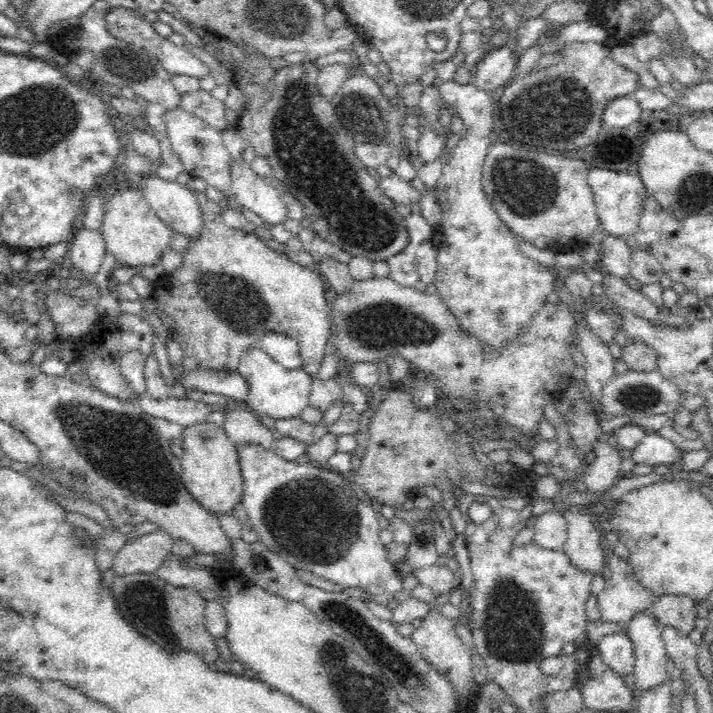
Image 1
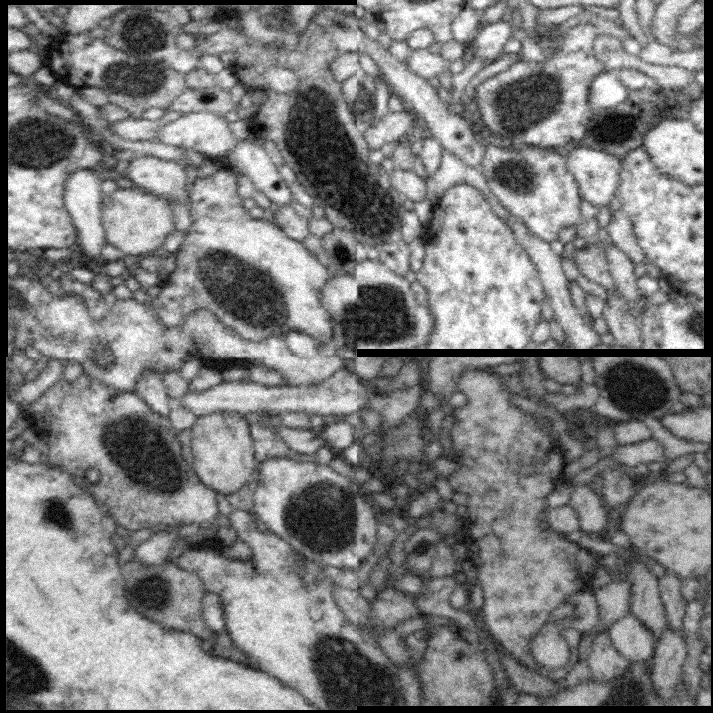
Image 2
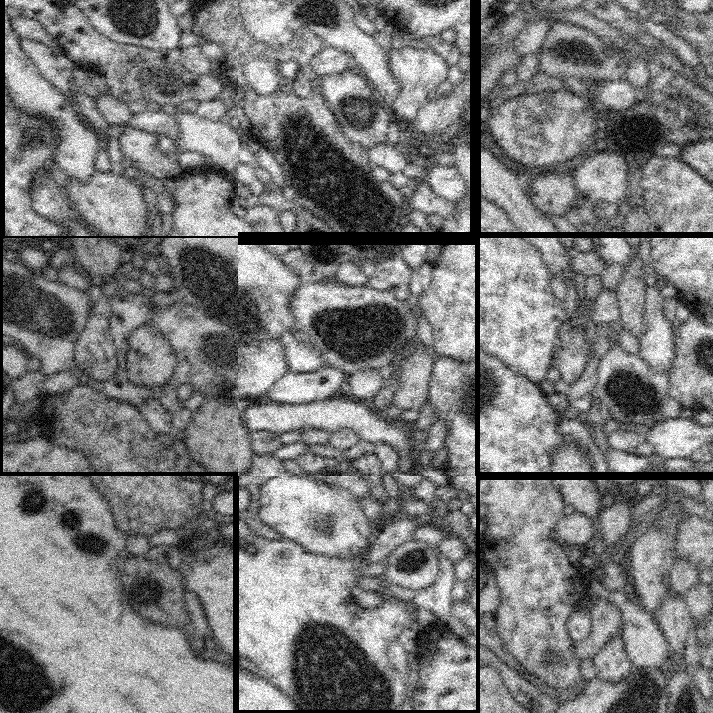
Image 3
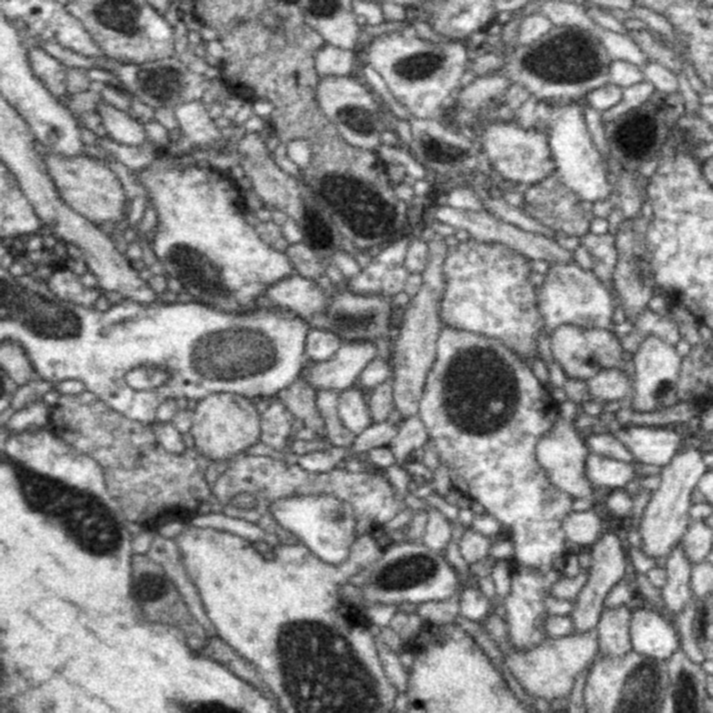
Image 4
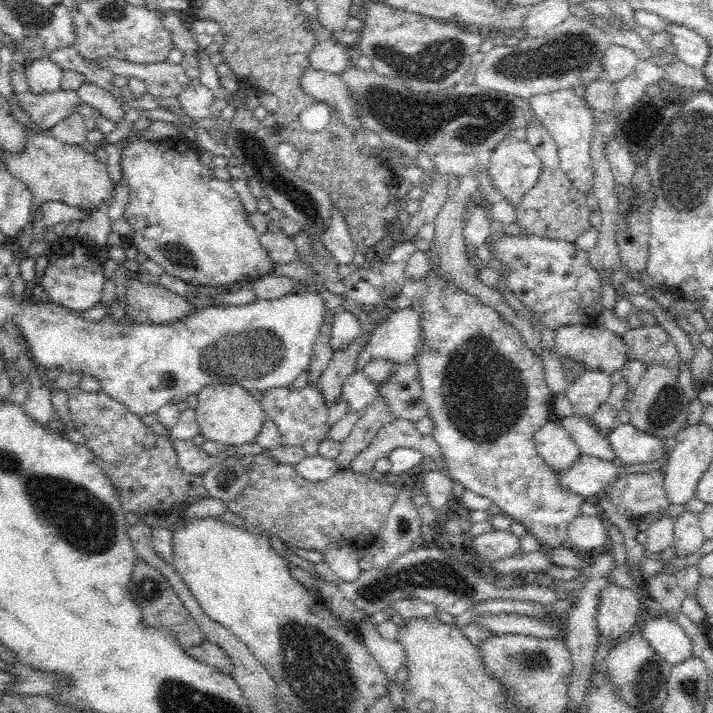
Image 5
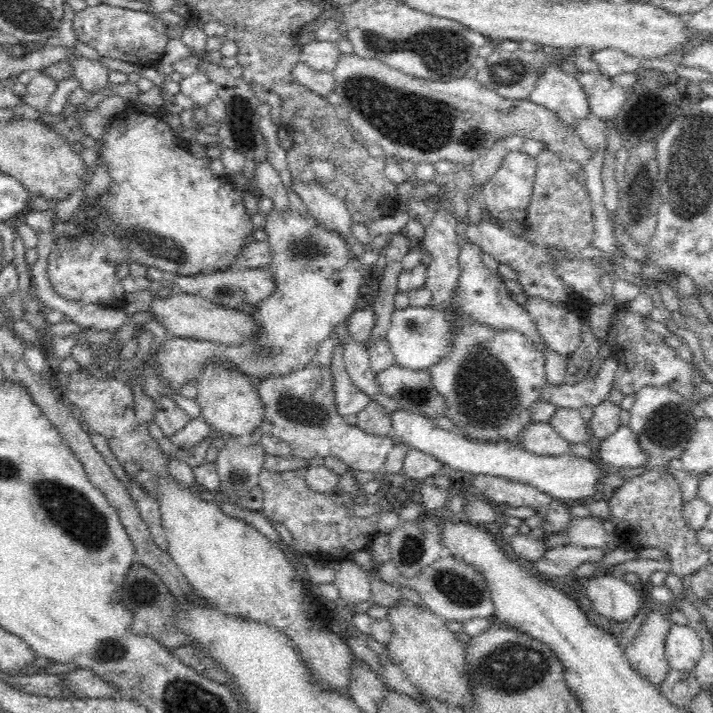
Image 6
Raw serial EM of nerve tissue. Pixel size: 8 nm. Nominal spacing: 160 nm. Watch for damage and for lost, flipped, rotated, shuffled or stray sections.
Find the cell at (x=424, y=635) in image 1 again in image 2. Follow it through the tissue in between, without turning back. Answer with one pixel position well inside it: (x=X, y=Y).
(x=460, y=692)

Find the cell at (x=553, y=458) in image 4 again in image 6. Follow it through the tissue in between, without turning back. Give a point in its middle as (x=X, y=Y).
(x=539, y=439)

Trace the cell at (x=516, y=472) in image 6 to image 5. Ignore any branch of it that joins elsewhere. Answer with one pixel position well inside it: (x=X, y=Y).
(x=587, y=476)

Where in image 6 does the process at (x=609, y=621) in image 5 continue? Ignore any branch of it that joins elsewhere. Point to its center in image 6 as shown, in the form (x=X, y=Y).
(x=611, y=597)

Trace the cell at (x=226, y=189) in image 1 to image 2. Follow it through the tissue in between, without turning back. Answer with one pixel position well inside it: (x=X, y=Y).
(x=203, y=132)

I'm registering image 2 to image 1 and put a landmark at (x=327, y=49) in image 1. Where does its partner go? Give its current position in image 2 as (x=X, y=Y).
(x=337, y=43)

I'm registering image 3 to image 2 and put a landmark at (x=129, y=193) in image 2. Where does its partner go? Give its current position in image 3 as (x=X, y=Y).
(x=124, y=186)

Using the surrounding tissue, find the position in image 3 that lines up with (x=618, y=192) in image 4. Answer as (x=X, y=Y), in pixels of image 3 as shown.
(x=624, y=186)

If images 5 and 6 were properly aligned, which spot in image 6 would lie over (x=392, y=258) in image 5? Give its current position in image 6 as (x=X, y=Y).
(x=392, y=258)

